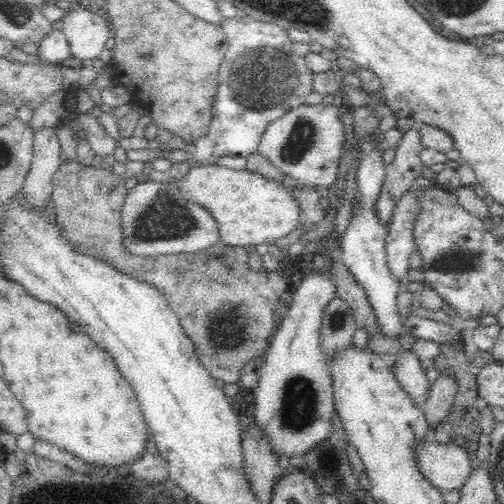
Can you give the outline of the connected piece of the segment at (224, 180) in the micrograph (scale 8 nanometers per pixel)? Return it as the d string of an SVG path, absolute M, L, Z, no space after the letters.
M194 164L182 176L172 178L184 198L208 210L216 222L220 242L246 248L274 244L288 236L300 222L300 208L284 184L272 182L252 170L232 170L218 164Z

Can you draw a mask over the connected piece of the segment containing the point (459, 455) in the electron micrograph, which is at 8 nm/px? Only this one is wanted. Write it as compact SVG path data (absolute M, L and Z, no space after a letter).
M424 434L414 446L412 446L412 460L418 468L418 472L436 488L440 488L442 492L452 492L458 490L460 486L470 478L472 468L470 468L470 456L464 448L456 446L456 444L442 444L436 438L432 438L432 434Z

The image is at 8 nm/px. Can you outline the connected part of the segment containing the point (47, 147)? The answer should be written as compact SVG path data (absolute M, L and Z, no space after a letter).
M44 128L34 132L34 160L30 174L24 182L24 190L34 204L44 206L52 196L52 176L62 166L60 162L60 142L54 128Z

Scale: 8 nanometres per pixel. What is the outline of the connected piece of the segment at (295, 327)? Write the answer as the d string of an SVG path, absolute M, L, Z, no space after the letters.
M310 274L304 278L300 288L296 290L294 302L282 320L280 328L274 334L274 340L270 342L268 352L264 354L264 364L258 370L258 384L254 390L254 426L258 432L262 432L264 442L270 446L270 452L276 458L294 458L304 456L306 452L314 450L318 444L324 444L332 430L334 430L334 414L336 414L336 402L334 402L334 388L332 388L332 374L330 374L330 358L322 348L322 316L328 302L336 296L336 288L332 284L332 278L326 278L322 274Z

